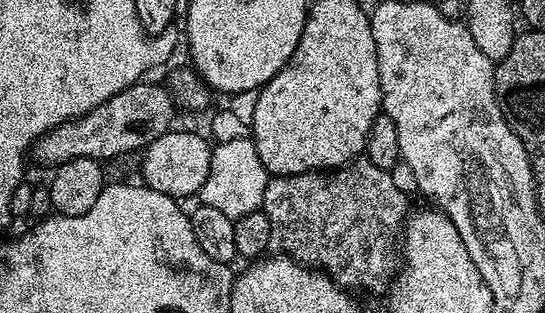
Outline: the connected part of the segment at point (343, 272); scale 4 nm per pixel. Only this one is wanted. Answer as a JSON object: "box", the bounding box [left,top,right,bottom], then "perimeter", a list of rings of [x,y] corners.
{"box":[262,159,406,287],"perimeter":[[[357,159],[349,164],[342,165],[338,169],[331,171],[313,171],[311,173],[299,173],[298,175],[290,175],[289,177],[274,177],[269,176],[268,186],[265,187],[265,195],[263,197],[262,208],[265,215],[270,219],[274,230],[275,240],[280,241],[280,245],[285,254],[291,255],[301,263],[311,263],[316,267],[323,267],[329,274],[334,275],[335,280],[341,286],[349,287],[355,281],[361,281],[366,285],[370,281],[376,281],[379,277],[384,277],[392,269],[392,264],[397,264],[398,257],[392,254],[392,248],[397,248],[398,234],[401,232],[402,226],[406,220],[406,212],[404,213],[405,194],[400,193],[398,188],[394,187],[394,182],[391,178],[389,170],[382,167],[374,167],[374,163],[370,163],[366,159]]]}

